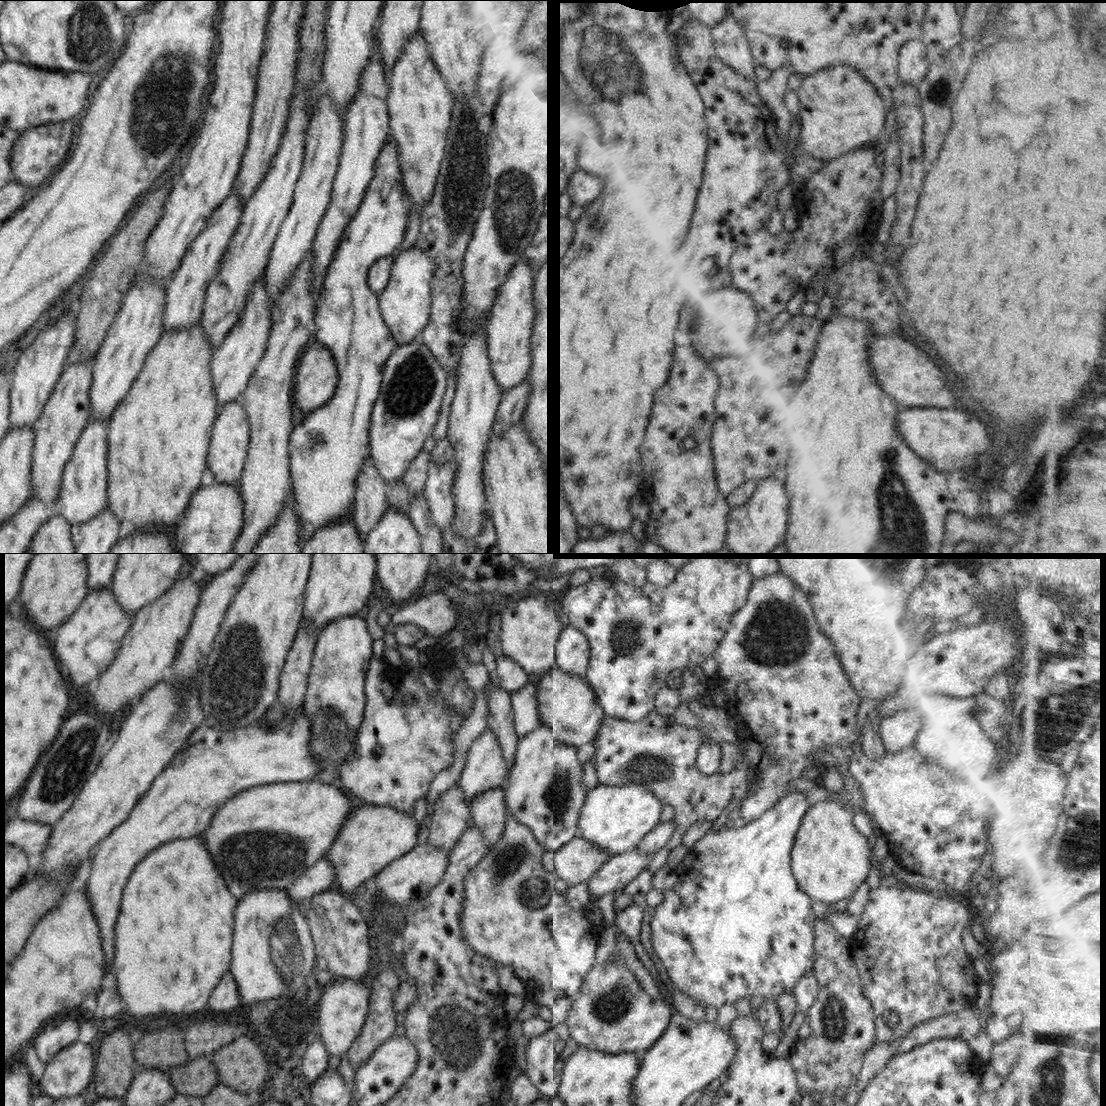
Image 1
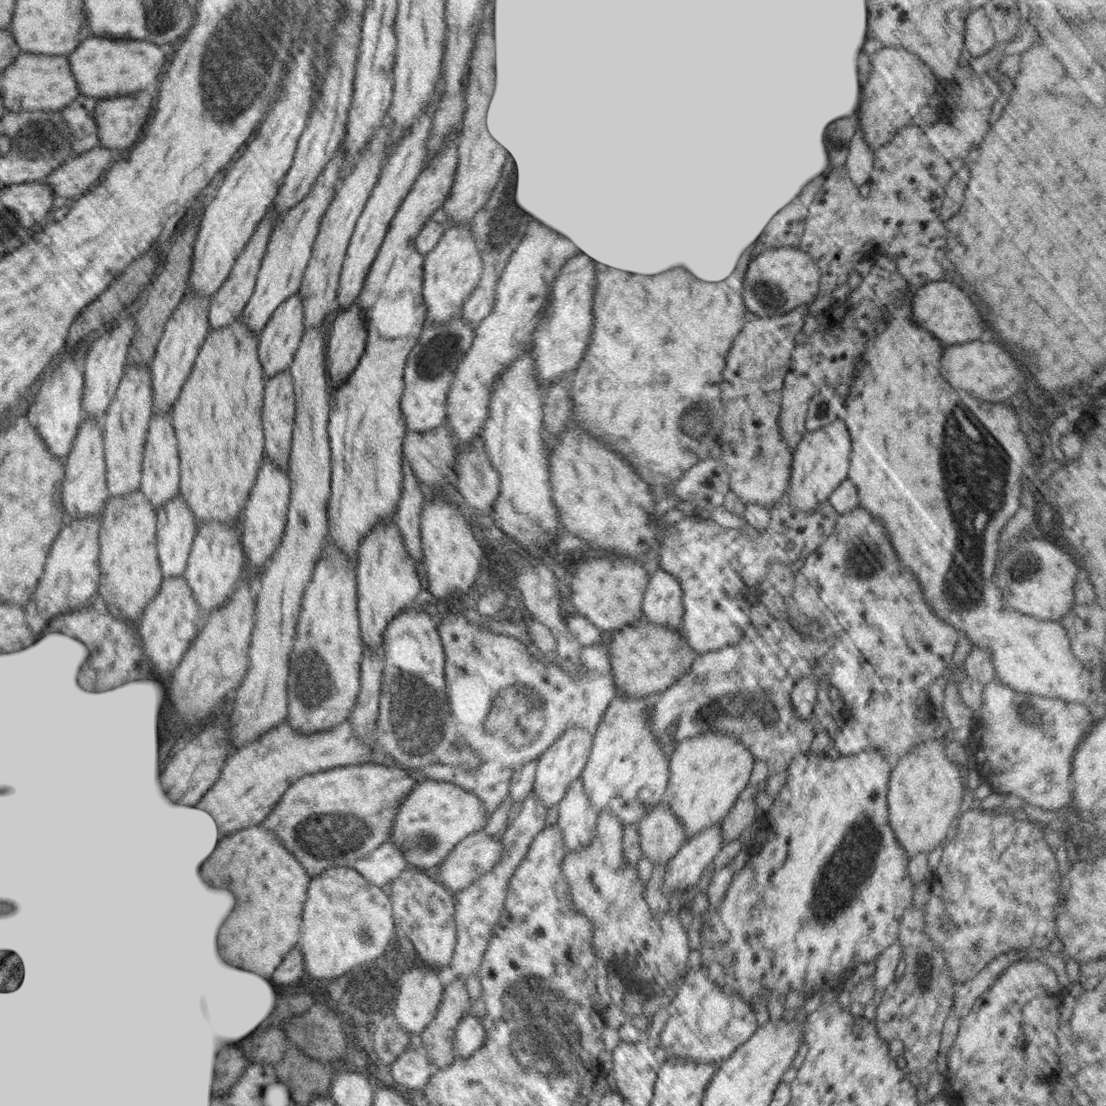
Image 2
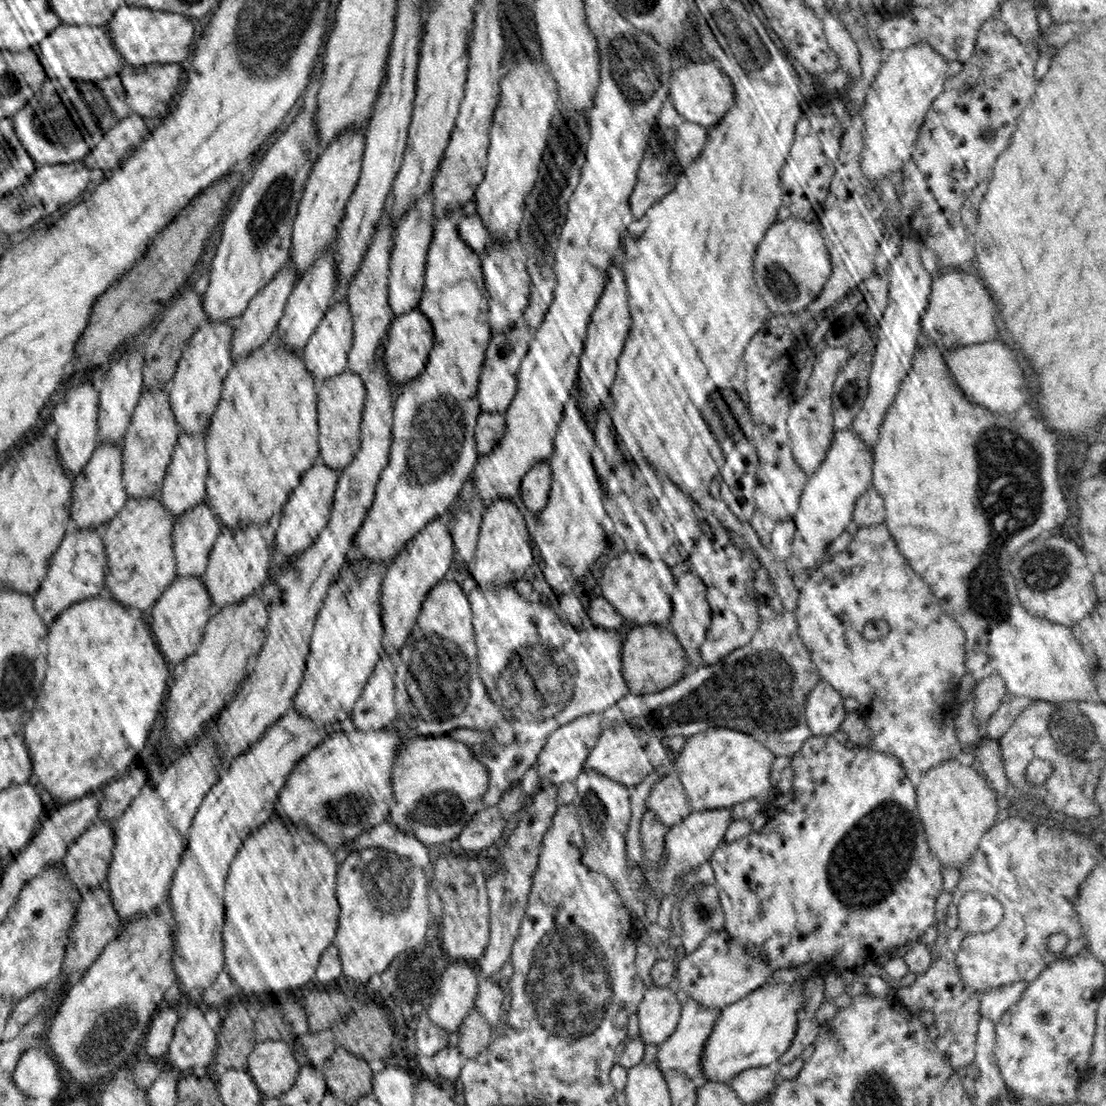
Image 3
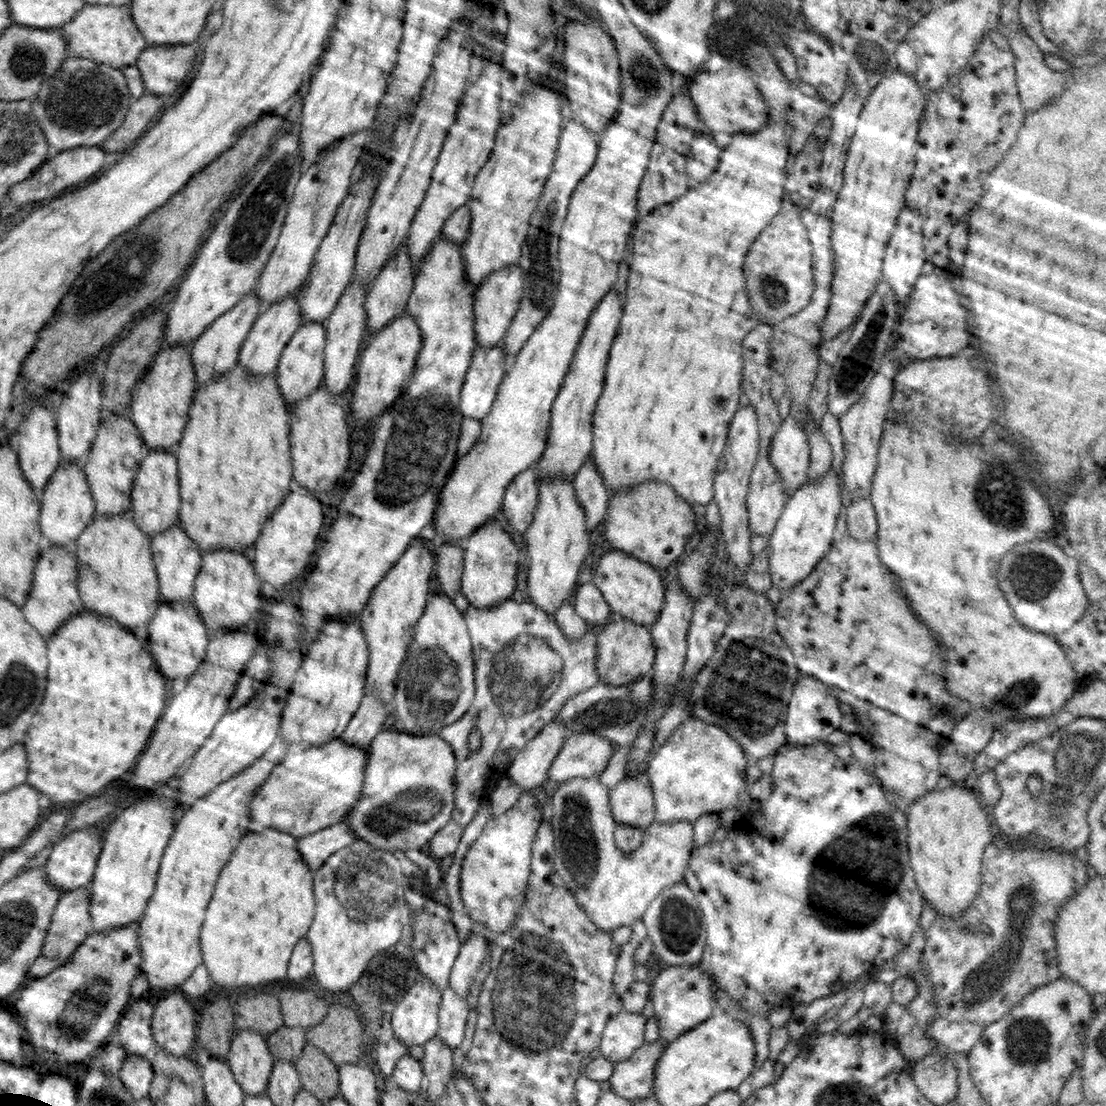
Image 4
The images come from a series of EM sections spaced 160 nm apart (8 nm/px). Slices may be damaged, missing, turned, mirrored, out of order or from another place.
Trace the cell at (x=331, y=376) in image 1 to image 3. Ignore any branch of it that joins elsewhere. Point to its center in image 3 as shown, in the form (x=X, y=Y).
(x=410, y=338)

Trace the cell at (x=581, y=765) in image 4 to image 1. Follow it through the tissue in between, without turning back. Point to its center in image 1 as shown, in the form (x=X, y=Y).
(x=551, y=789)

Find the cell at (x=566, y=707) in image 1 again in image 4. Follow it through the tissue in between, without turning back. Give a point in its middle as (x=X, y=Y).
(x=625, y=654)

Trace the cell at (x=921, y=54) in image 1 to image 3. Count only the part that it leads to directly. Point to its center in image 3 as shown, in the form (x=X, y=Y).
(x=1019, y=15)

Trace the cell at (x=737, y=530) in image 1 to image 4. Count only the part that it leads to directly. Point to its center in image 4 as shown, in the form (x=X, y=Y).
(x=808, y=528)

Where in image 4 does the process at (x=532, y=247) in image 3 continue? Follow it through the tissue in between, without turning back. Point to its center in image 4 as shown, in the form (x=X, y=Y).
(x=577, y=149)

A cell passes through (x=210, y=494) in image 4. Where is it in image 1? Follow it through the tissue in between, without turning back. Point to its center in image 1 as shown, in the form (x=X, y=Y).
(x=159, y=438)

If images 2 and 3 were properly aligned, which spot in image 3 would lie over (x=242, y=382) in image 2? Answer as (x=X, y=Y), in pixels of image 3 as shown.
(x=296, y=372)

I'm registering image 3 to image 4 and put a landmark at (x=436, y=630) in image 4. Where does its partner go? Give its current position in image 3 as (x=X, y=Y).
(x=438, y=629)

